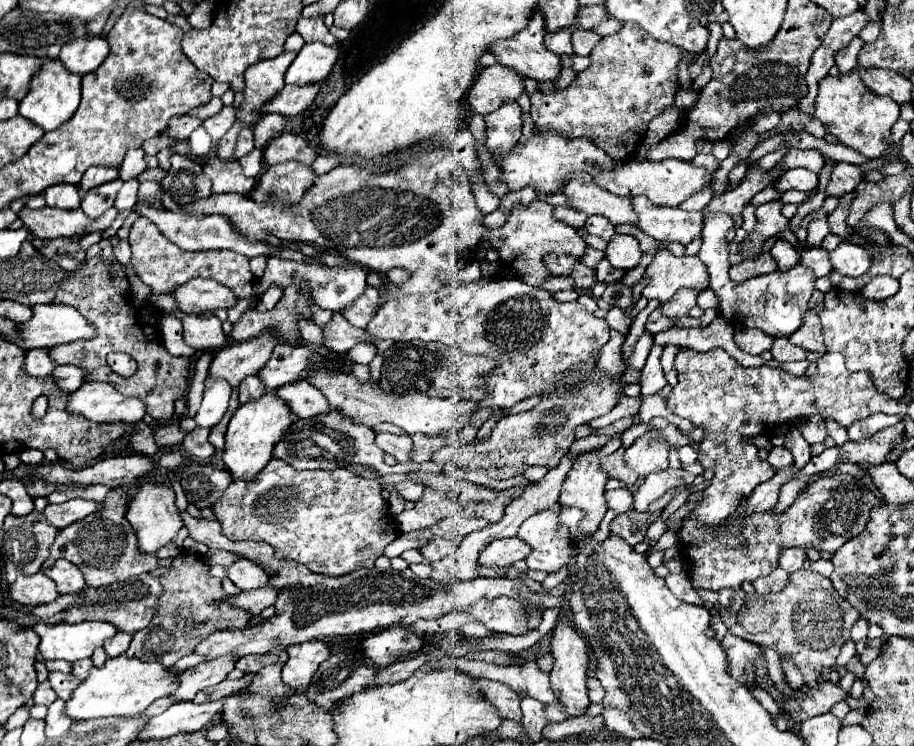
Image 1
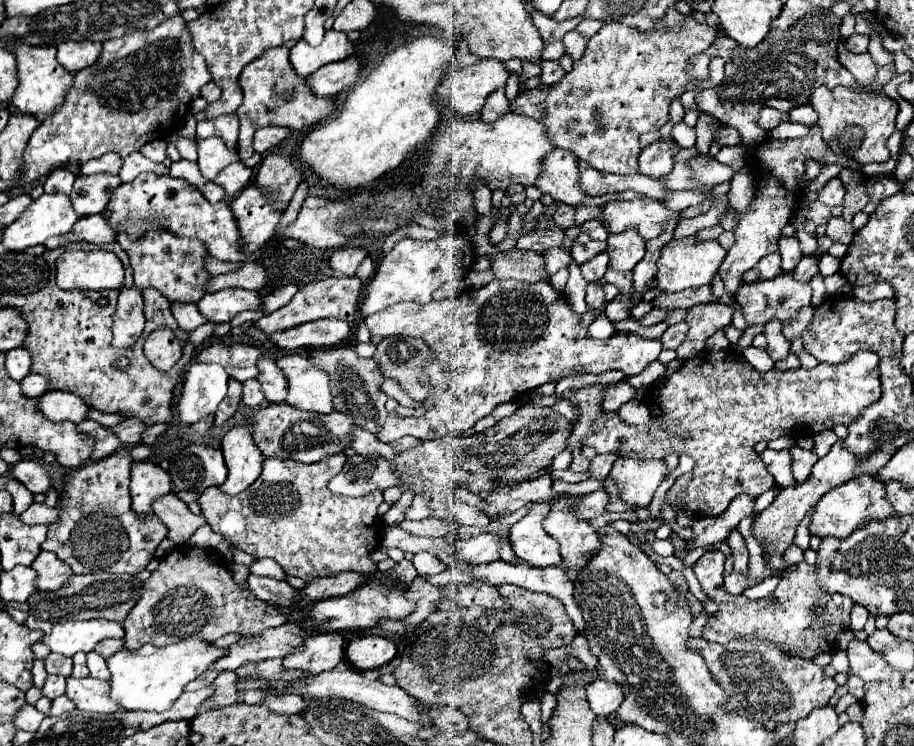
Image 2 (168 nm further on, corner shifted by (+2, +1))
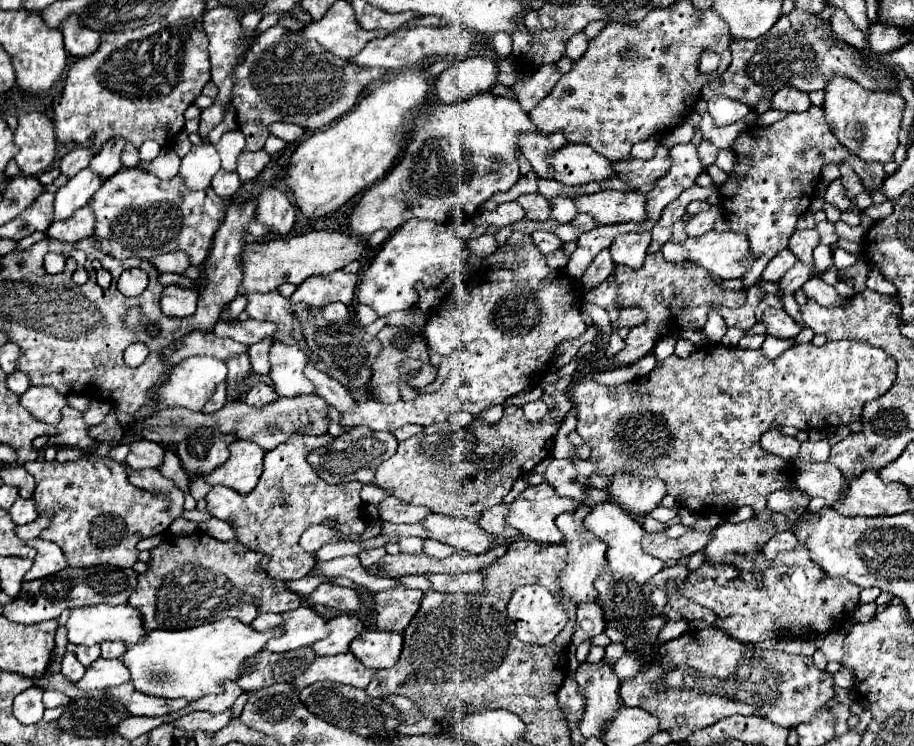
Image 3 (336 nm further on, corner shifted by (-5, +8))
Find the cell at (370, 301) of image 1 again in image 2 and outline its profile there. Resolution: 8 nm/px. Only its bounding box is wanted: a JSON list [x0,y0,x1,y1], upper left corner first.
[255,277,361,333]

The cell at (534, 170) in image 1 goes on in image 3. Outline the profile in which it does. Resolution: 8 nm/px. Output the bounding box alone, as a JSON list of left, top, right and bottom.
[348,94,538,242]

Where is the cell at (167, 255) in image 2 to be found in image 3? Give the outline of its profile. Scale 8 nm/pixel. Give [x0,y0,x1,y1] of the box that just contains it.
[150,250,190,274]

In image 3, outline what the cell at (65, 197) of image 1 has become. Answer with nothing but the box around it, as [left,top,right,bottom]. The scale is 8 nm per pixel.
[60,148,94,178]

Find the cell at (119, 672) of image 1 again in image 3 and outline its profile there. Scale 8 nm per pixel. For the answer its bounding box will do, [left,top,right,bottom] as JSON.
[122,618,280,702]

